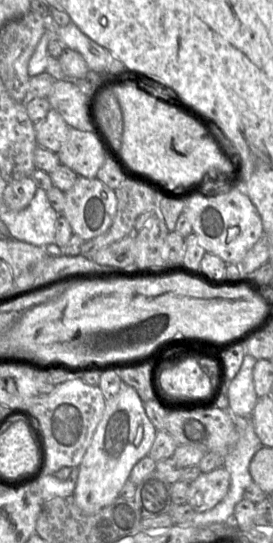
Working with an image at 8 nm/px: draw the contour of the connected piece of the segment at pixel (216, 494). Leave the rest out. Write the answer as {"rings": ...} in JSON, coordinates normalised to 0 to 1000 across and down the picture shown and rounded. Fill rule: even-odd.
{"rings":[[[824,860],[736,871],[692,891],[685,928],[722,945],[784,936],[832,912],[842,888],[842,873]]]}

